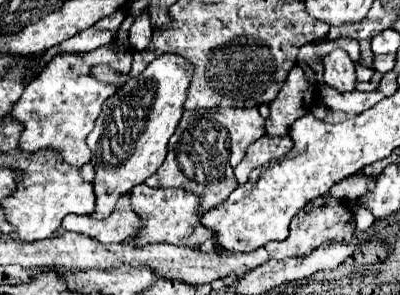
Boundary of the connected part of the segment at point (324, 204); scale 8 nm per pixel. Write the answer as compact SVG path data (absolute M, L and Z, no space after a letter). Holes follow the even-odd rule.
M325 196L325 198L315 198L307 206L303 206L297 212L297 216L293 216L291 226L289 226L289 236L285 240L281 240L281 242L273 240L273 242L265 244L265 250L269 252L271 258L283 260L283 258L307 256L307 254L318 248L319 244L323 244L325 240L347 240L353 234L355 218L349 212L349 208L345 206L345 202L339 202L339 200L333 200L331 196ZM307 206L311 206L311 209L305 211Z

